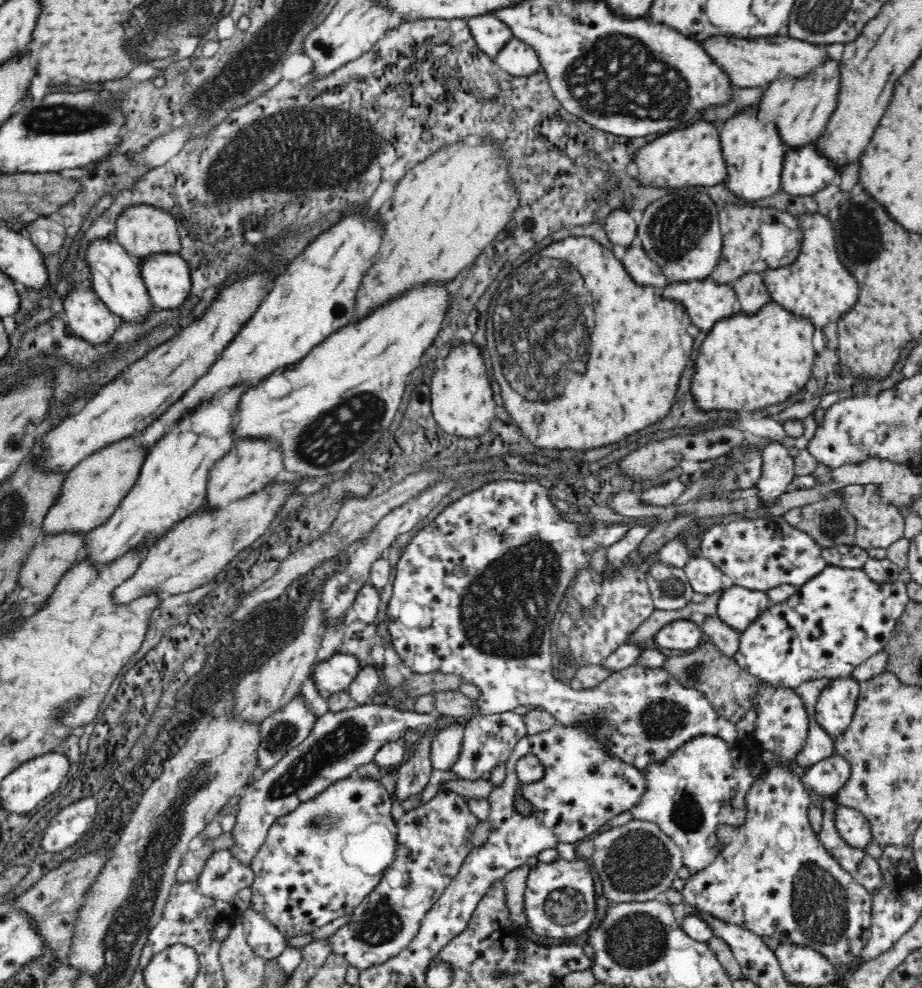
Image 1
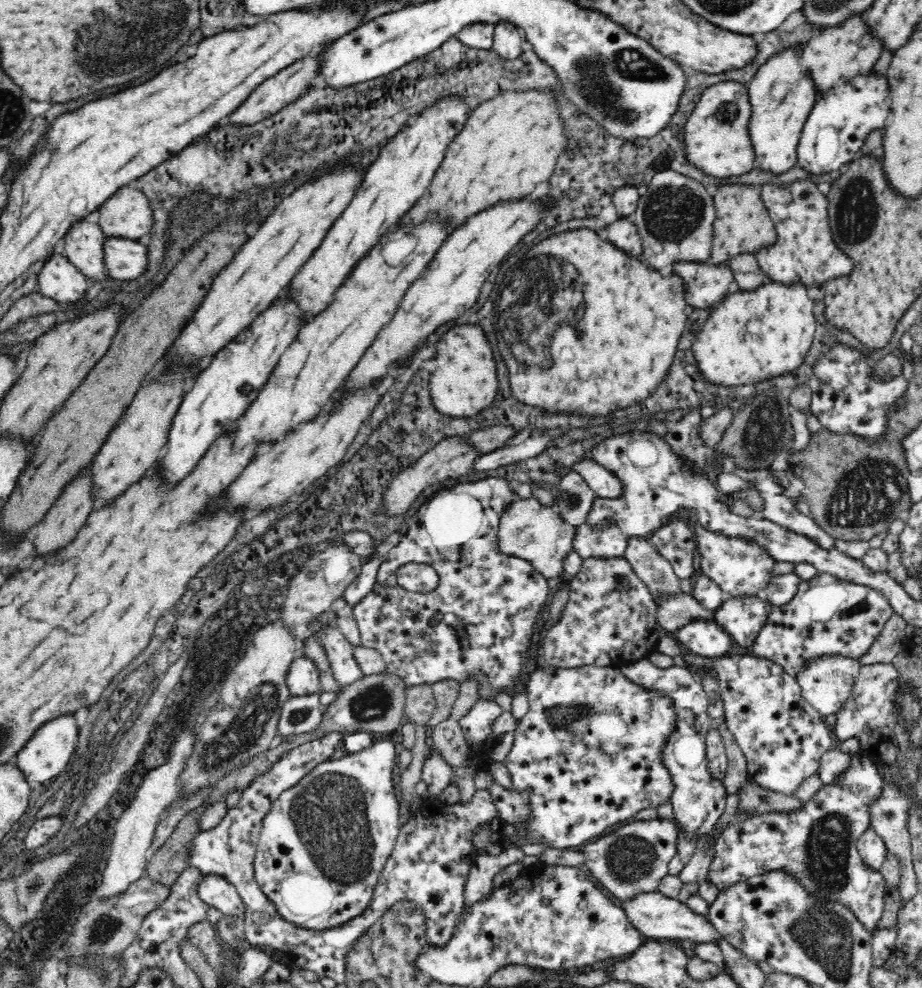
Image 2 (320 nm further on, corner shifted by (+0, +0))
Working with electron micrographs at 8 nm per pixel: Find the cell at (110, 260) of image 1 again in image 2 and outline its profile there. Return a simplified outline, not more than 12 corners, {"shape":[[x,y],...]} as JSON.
{"shape":[[75,222],[63,237],[68,261],[92,281],[107,274],[98,223]]}

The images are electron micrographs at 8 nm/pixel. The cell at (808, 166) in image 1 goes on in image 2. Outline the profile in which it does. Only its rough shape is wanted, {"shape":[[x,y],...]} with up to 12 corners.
{"shape":[[876,72],[819,92],[797,165],[822,176],[884,128],[888,80]]}

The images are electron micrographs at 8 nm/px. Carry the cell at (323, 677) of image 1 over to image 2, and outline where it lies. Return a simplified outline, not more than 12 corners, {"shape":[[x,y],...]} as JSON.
{"shape":[[296,656],[286,674],[291,696],[321,693],[318,667]]}

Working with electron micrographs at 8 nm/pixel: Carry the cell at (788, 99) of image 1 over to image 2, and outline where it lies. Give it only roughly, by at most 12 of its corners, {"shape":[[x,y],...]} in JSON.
{"shape":[[864,14],[820,26],[800,65],[819,92],[872,72],[880,40]]}

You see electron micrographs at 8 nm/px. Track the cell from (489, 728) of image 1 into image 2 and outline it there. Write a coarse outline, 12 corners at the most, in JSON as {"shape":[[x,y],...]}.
{"shape":[[482,698],[459,720],[470,747],[486,742],[503,711]]}

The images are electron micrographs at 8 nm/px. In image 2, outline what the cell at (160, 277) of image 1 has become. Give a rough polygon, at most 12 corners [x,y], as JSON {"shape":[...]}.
{"shape":[[106,237],[107,274],[134,280],[146,271],[148,249],[138,240]]}

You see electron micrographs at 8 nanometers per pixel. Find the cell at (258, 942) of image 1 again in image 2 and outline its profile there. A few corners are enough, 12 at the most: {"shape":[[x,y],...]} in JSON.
{"shape":[[203,874],[196,893],[223,914],[242,917],[245,906],[223,876]]}

